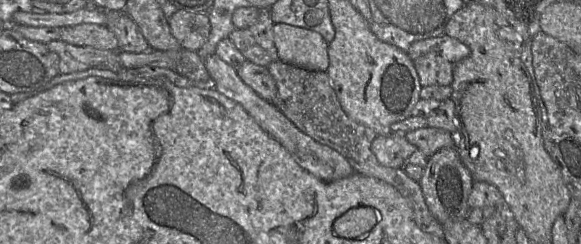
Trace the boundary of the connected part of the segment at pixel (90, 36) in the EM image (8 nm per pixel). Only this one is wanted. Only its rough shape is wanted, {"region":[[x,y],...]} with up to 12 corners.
{"region":[[104,25],[60,27],[60,39],[75,46],[118,51]]}

